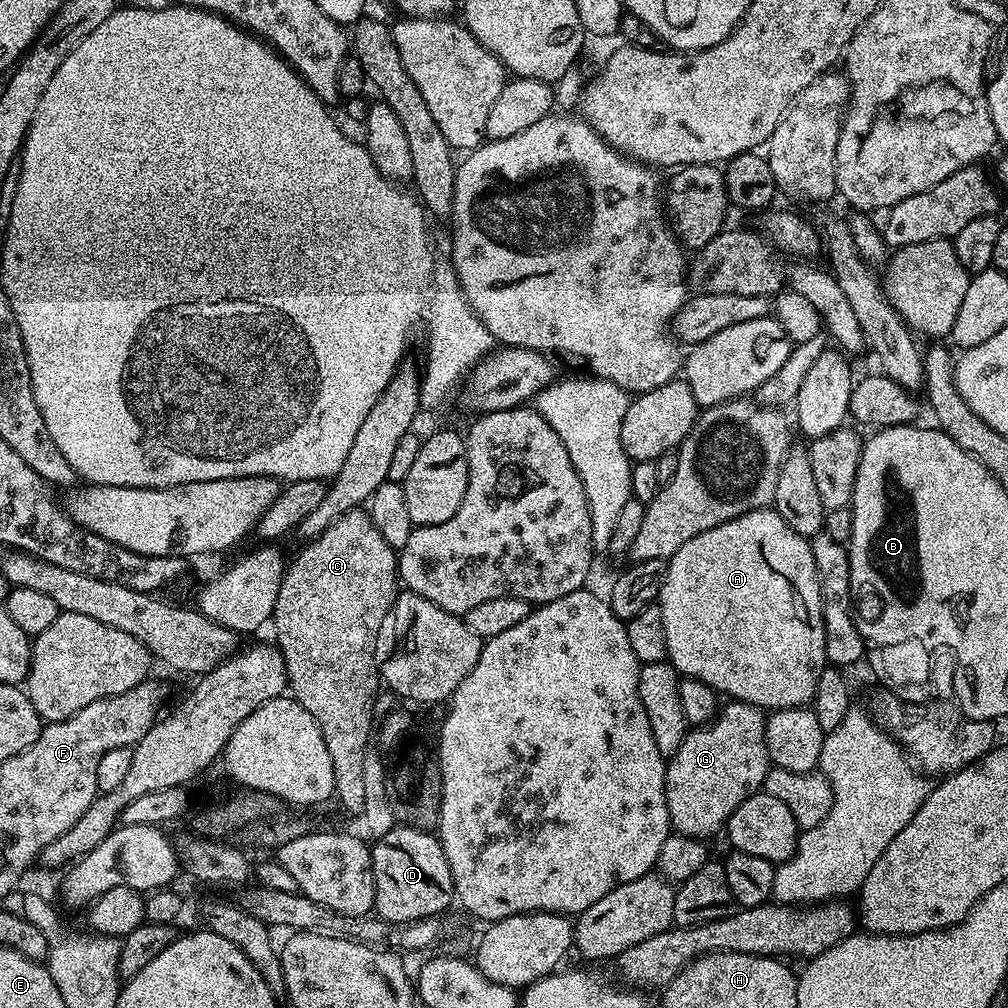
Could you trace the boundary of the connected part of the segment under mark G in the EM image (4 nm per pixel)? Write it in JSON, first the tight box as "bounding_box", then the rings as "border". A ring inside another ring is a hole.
{"bounding_box":[664,700,770,838],"border":[[[732,700],[721,707],[711,721],[696,726],[685,736],[682,746],[667,761],[664,769],[666,786],[666,810],[672,823],[671,831],[681,836],[699,836],[709,838],[727,825],[730,814],[748,796],[761,791],[764,779],[770,767],[766,742],[764,741],[764,722],[766,716],[753,704],[743,704]]]}

